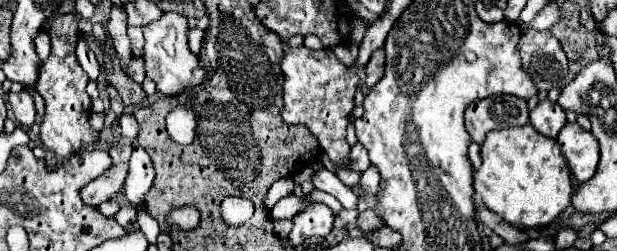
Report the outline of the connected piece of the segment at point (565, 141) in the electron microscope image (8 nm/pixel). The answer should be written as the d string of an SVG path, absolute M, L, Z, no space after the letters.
M566 124L558 134L558 144L576 180L588 182L598 166L598 140L592 132L582 130L580 124Z

